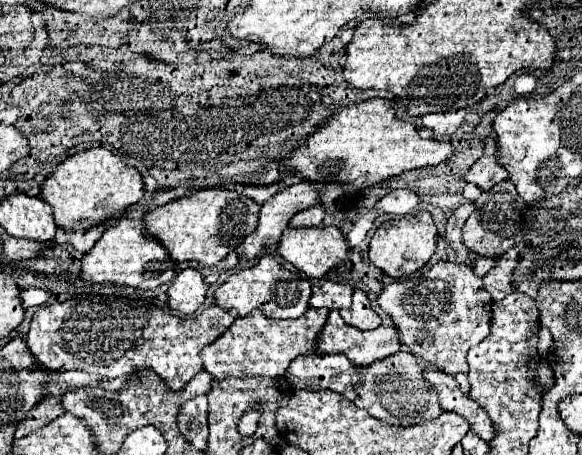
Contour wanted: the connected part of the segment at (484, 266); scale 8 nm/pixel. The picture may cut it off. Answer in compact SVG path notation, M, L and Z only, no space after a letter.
M472 255L472 257L474 257L474 275L476 277L484 277L498 263L498 259L482 259L480 255Z

